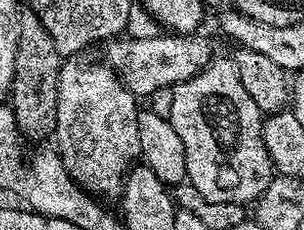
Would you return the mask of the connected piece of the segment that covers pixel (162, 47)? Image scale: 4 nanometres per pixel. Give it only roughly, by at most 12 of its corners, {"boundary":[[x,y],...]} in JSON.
{"boundary":[[190,34],[118,38],[107,65],[138,98],[174,88],[214,53]]}

